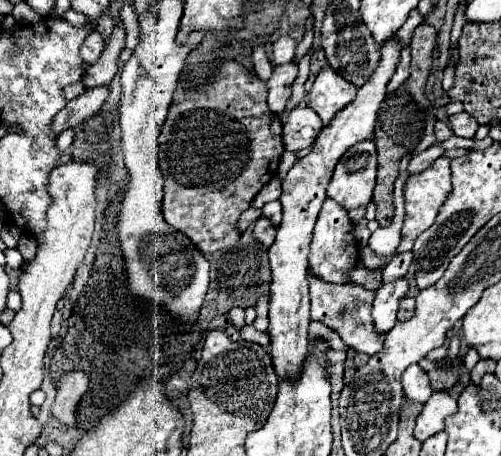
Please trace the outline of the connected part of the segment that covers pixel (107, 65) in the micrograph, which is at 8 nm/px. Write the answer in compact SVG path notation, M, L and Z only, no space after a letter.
M118 22L118 24L114 24L114 30L110 34L110 40L108 40L102 56L98 58L96 64L88 66L82 76L82 82L86 88L110 84L110 80L118 72L118 56L126 48L124 42L126 42L126 30L124 30L122 22Z

